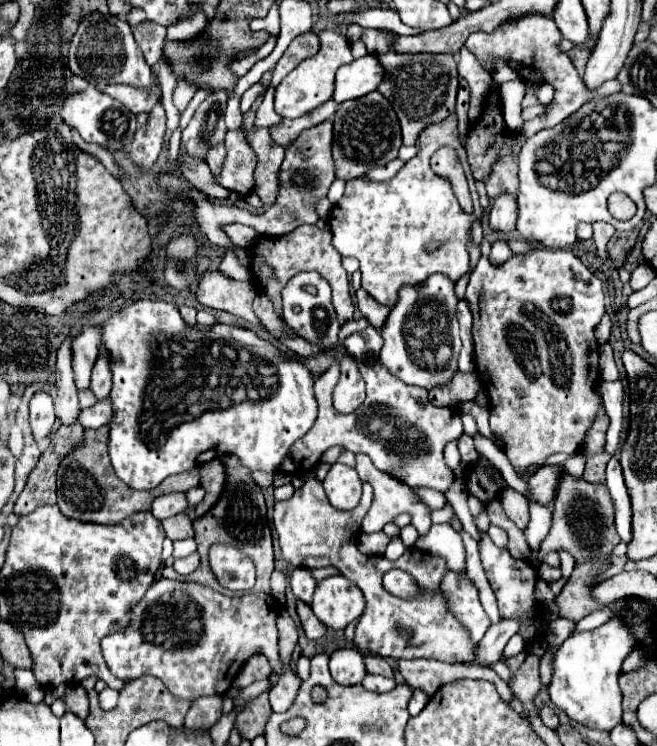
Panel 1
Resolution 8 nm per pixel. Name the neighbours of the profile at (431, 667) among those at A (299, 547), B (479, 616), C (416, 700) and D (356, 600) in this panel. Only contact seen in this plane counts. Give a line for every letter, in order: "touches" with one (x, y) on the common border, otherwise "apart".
A: touches (437, 660)
B: apart
C: touches (422, 690)
D: apart

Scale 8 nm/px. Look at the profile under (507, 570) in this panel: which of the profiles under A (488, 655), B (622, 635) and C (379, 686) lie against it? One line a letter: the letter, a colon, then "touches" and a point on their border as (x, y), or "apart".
A: touches (511, 617)
B: apart
C: apart

